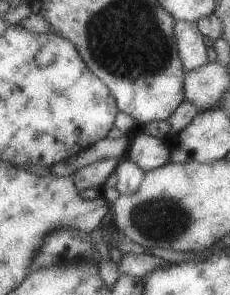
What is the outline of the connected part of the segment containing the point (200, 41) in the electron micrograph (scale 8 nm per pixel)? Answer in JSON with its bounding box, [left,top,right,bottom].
[176,20,211,70]

